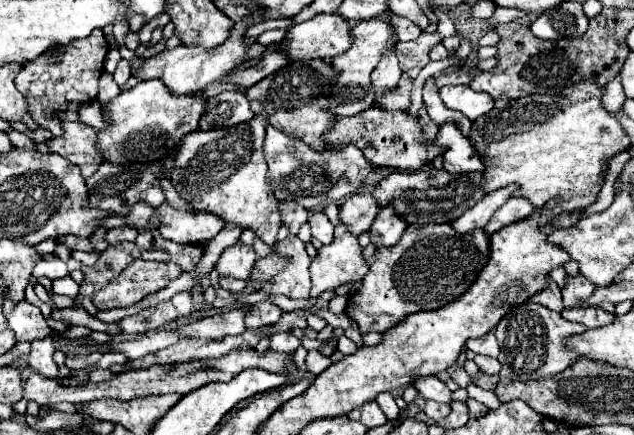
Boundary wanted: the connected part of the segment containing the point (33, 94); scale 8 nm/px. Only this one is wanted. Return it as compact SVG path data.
M94 31L90 37L72 41L68 45L52 47L44 55L38 55L34 61L24 65L24 95L30 103L30 115L40 123L40 127L50 129L54 137L62 135L62 119L58 111L64 109L64 103L76 101L78 105L94 101L98 95L98 79L104 71L104 59L108 55L108 43L102 31Z

